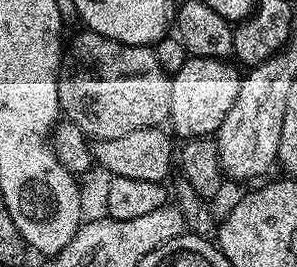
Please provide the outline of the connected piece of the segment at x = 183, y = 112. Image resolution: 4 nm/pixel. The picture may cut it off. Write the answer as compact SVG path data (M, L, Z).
M200 56L188 58L184 65L171 76L169 114L167 115L170 131L176 137L183 136L184 141L214 137L225 122L225 114L229 114L233 102L237 102L237 90L241 79L241 72L238 70L240 71L234 63L227 60L214 60Z

